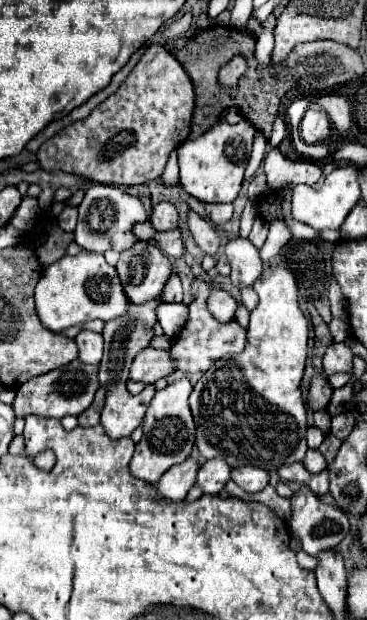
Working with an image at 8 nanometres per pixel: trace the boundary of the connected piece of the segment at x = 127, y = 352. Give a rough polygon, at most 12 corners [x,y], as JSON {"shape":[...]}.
{"shape":[[161,297],[105,323],[101,425],[111,439],[143,423],[157,393],[127,391],[129,365],[153,337]]}

